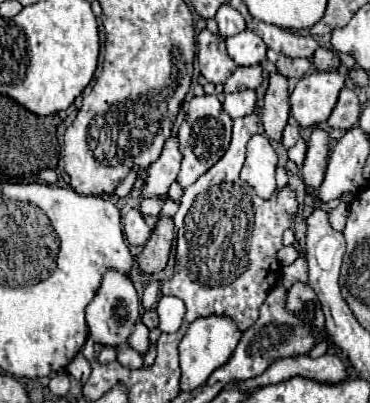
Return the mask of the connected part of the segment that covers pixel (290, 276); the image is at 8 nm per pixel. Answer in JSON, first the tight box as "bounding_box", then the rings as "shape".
{"bounding_box":[279,241,307,289],"shape":[[[295,241],[293,247],[299,251],[299,257],[295,259],[293,265],[283,267],[283,271],[281,271],[279,283],[281,283],[285,289],[289,289],[289,287],[291,287],[293,283],[297,283],[297,281],[303,281],[303,283],[307,281],[307,259],[305,259],[305,255],[303,255],[303,249],[301,249],[299,241]]]}

